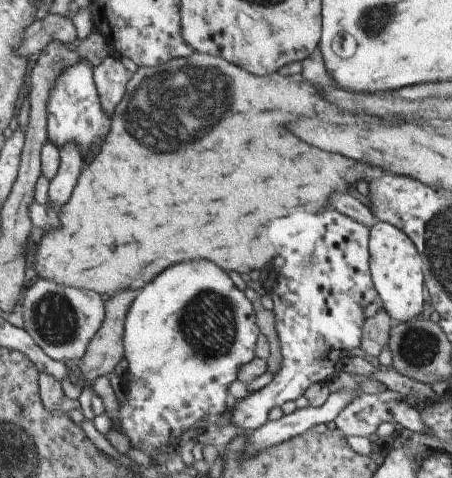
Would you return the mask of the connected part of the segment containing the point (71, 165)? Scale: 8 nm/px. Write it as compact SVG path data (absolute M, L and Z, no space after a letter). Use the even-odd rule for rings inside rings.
M68 143L59 149L60 167L56 177L49 181L49 199L50 205L54 207L55 212L61 212L62 207L70 201L70 196L80 172L84 168L82 153L74 143Z

